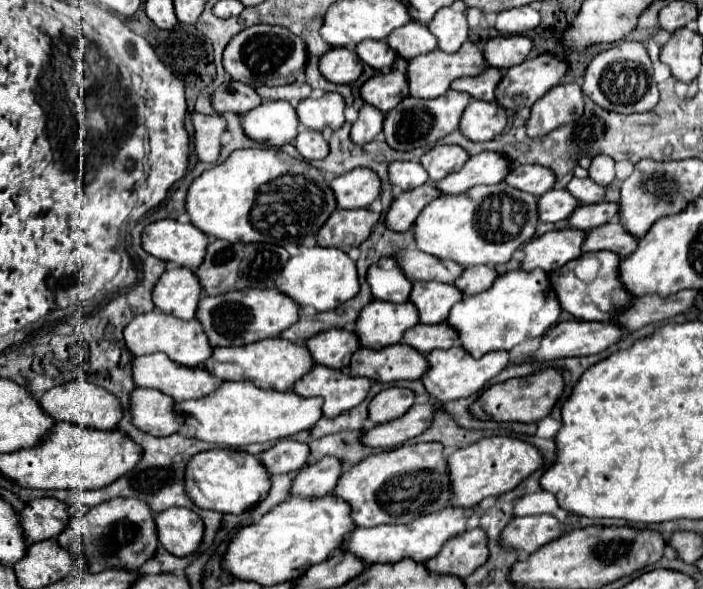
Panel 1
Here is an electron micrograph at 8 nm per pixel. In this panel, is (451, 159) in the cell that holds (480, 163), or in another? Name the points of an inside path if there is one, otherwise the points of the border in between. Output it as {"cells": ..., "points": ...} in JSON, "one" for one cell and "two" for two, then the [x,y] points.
{"cells":"two","points":[[434,183],[439,183],[443,178],[459,172],[467,163],[467,160],[469,160],[470,155]]}

